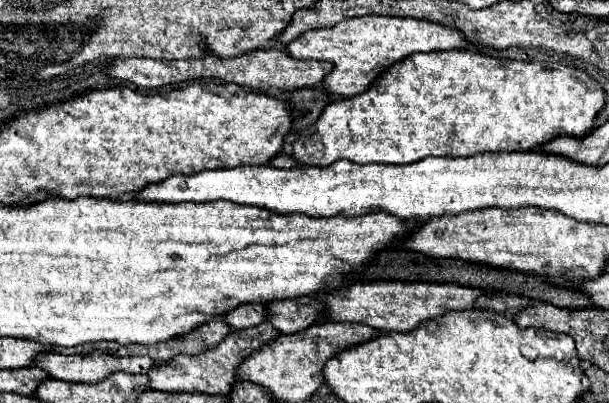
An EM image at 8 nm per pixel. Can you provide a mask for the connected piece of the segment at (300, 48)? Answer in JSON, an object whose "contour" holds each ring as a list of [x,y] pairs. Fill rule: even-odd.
{"contour":[[[361,16],[339,22],[333,28],[309,30],[287,44],[291,58],[313,58],[333,64],[333,70],[323,78],[325,92],[351,98],[361,94],[383,70],[387,70],[397,60],[403,60],[415,52],[433,50],[453,50],[467,44],[463,34],[449,30],[447,26],[433,24],[427,20],[399,18],[399,16]]]}

